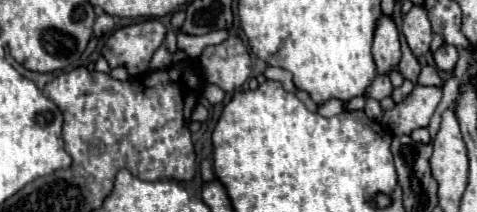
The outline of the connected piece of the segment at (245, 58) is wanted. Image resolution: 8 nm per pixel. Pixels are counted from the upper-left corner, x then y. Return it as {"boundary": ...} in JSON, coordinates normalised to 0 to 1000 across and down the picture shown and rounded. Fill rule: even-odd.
{"boundary":[[[482,165],[461,212],[432,222],[419,288],[432,382],[465,410],[474,439],[499,429],[528,344],[520,231],[495,165]]]}

